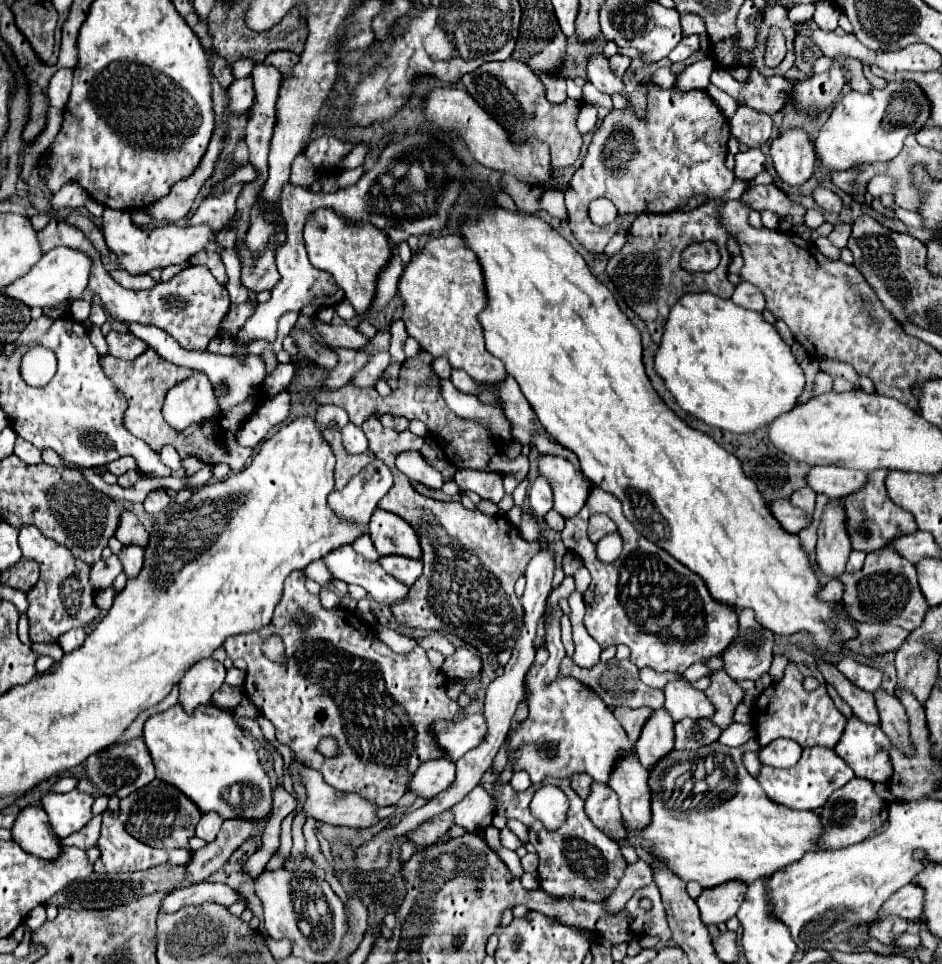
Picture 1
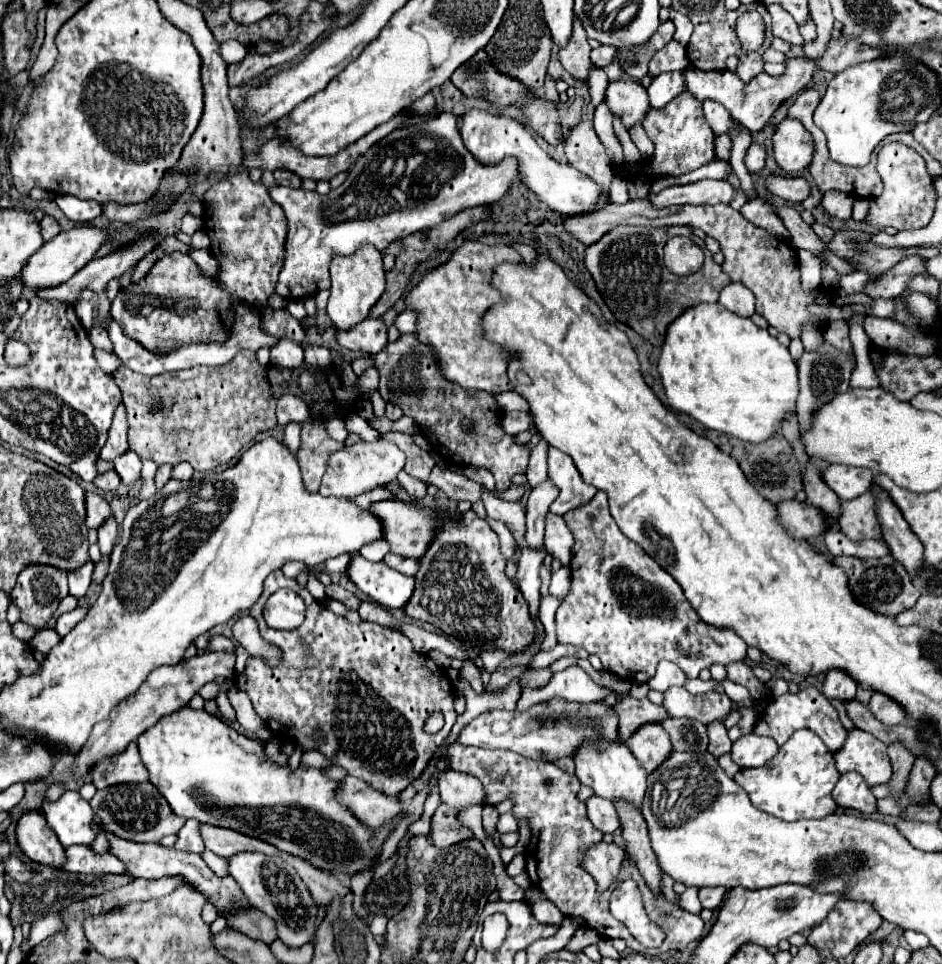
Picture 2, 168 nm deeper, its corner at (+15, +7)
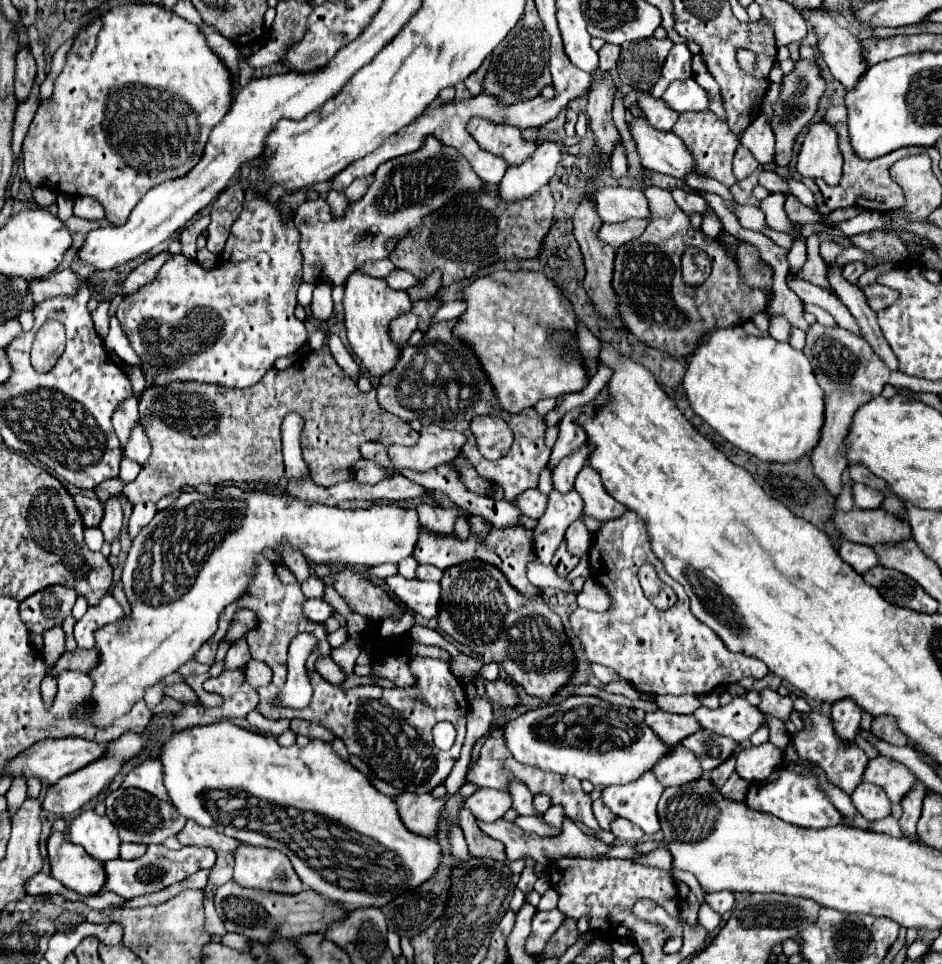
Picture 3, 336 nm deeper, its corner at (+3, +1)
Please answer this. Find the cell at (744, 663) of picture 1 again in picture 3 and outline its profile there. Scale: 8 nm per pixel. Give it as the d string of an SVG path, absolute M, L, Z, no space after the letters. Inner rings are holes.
M763 688L759 692L759 696L761 696L761 704L759 704L761 712L771 714L771 716L775 716L779 720L787 720L789 718L789 714L793 710L793 700L791 698L781 696L771 688Z

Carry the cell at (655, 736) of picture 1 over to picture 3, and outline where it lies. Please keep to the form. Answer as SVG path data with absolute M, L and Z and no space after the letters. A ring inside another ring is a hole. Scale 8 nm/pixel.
M681 744L673 746L673 752L669 752L669 756L663 756L653 766L653 772L663 786L681 786L703 776L697 756L693 756L693 752Z

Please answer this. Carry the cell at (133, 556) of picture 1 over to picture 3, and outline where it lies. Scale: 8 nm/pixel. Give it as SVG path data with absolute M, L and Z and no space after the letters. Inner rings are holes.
M109 498L105 502L105 516L99 524L101 532L105 534L105 542L115 542L121 536L121 526L123 526L123 510L117 498Z

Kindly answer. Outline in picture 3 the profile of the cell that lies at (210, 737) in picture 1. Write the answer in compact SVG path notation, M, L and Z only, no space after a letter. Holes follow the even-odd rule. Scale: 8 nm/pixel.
M217 722L217 724L209 724L209 726L197 726L197 728L189 728L189 730L181 730L177 734L173 734L163 746L161 746L161 756L159 756L161 764L163 764L163 780L165 780L165 788L169 792L169 798L173 802L173 806L181 812L181 816L197 822L199 826L209 826L209 828L223 828L219 832L225 832L231 838L237 838L245 844L251 846L265 846L265 848L275 848L279 852L283 852L297 876L301 878L305 888L311 888L319 894L323 894L325 898L333 900L333 902L343 902L349 908L361 908L361 906L385 906L387 902L391 902L397 894L405 892L405 890L413 890L417 886L421 886L439 866L439 844L433 838L425 838L425 836L417 836L411 834L399 814L397 814L397 806L393 800L389 800L389 796L377 792L371 784L369 778L359 772L357 768L353 768L349 762L343 762L327 742L323 740L313 740L305 750L299 750L297 746L291 748L281 748L277 744L277 740L273 736L263 736L251 730L245 730L237 724L231 722Z

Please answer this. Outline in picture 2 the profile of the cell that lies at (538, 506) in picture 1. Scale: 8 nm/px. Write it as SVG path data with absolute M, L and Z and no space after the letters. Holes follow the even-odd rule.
M541 440L529 458L529 468L527 468L527 480L531 486L537 486L537 482L543 482L547 478L547 450L549 442Z

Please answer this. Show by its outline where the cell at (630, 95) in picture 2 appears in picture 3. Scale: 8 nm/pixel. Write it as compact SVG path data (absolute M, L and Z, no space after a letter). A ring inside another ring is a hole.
M631 116L629 132L637 144L637 154L647 170L685 178L693 172L693 158L673 132L657 132L645 116Z

